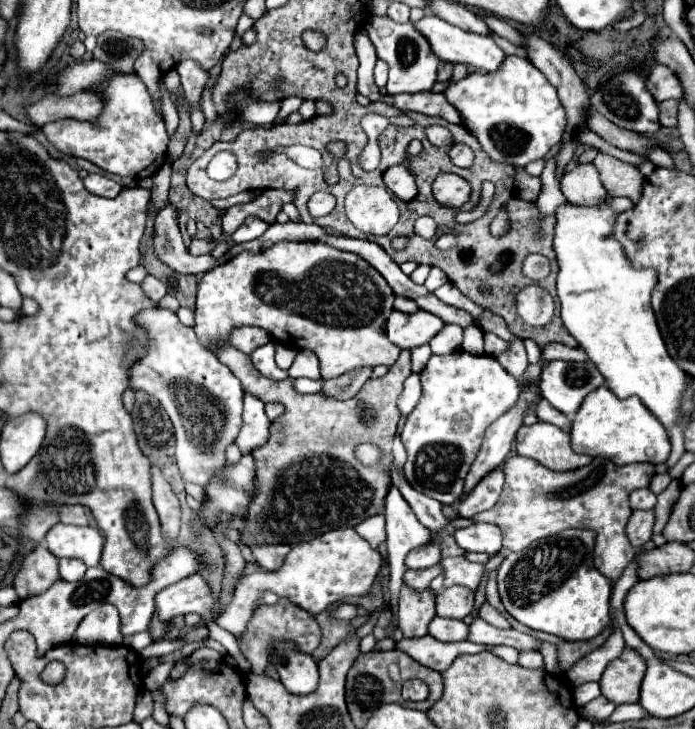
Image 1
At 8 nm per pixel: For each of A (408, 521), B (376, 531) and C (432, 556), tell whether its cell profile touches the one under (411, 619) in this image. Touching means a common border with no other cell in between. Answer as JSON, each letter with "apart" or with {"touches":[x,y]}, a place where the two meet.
{"A":{"touches":[398,607]},"B":"apart","C":"apart"}

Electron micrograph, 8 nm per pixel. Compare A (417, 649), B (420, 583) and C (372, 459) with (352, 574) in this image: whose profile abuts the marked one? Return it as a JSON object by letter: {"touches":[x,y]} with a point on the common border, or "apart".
{"A":"apart","B":"apart","C":"apart"}

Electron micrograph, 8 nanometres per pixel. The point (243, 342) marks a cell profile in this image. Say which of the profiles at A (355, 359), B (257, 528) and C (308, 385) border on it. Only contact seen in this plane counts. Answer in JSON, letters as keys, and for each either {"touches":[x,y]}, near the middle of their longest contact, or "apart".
{"A":{"touches":[251,326]},"B":{"touches":[239,350]},"C":"apart"}

